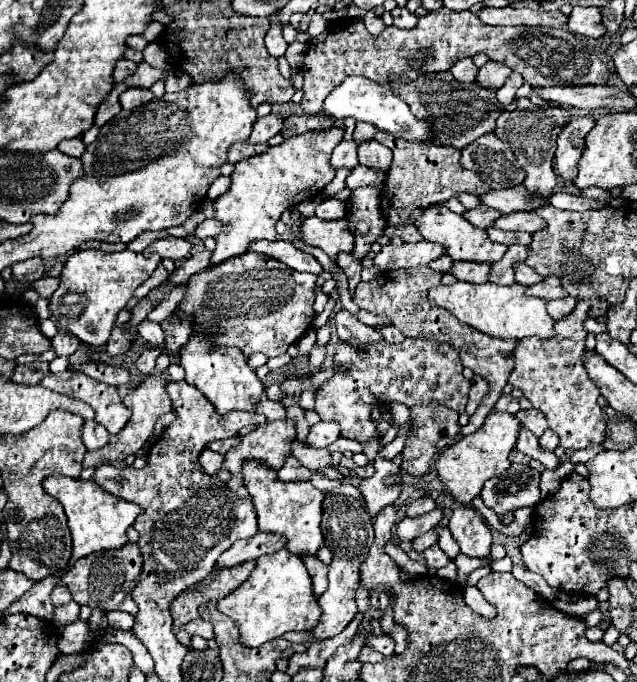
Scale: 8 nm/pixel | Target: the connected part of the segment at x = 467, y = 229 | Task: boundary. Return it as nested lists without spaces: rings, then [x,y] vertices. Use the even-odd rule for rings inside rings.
[[[435,205],[435,207],[427,209],[425,215],[415,221],[415,227],[419,229],[419,233],[423,235],[425,241],[443,245],[443,247],[445,247],[445,253],[447,253],[453,261],[495,263],[495,261],[499,261],[499,259],[505,255],[505,251],[507,251],[505,245],[489,241],[489,237],[487,237],[487,233],[485,233],[483,229],[473,227],[467,219],[463,219],[461,215],[449,211],[447,207],[441,207],[441,205]]]

